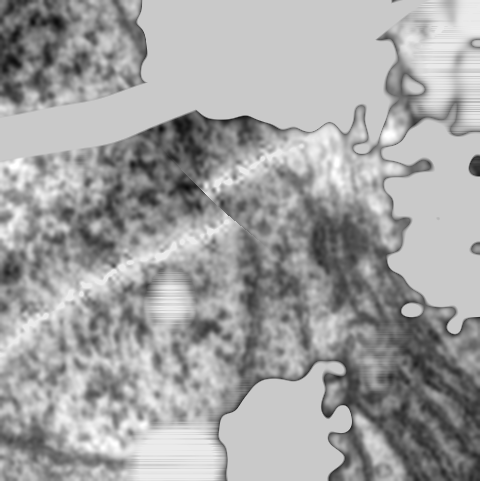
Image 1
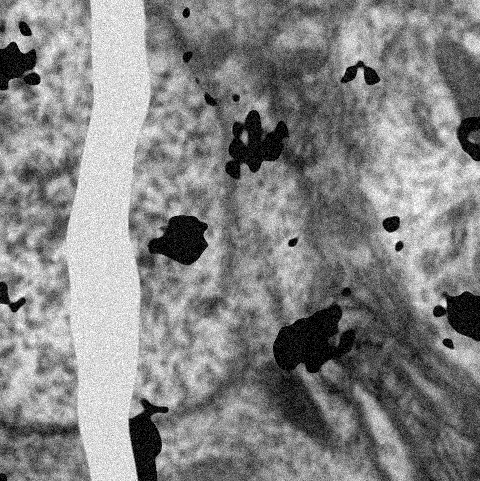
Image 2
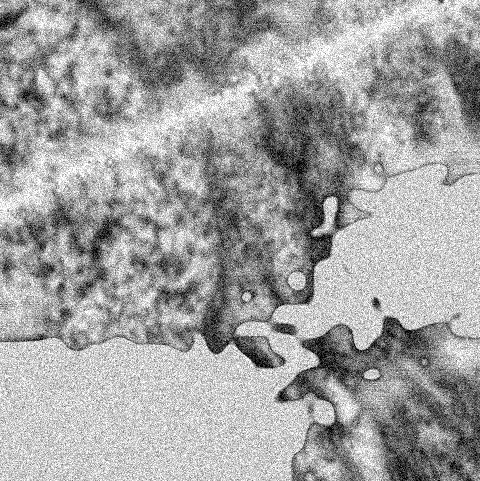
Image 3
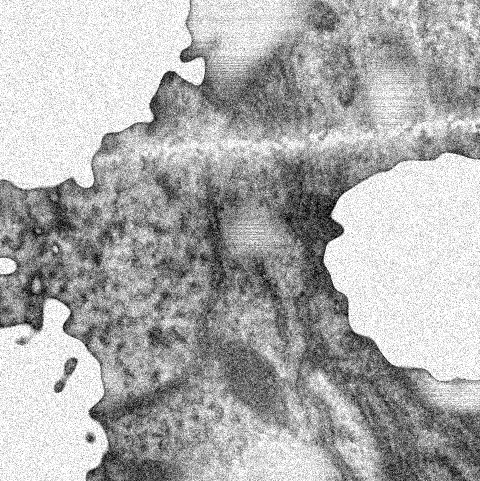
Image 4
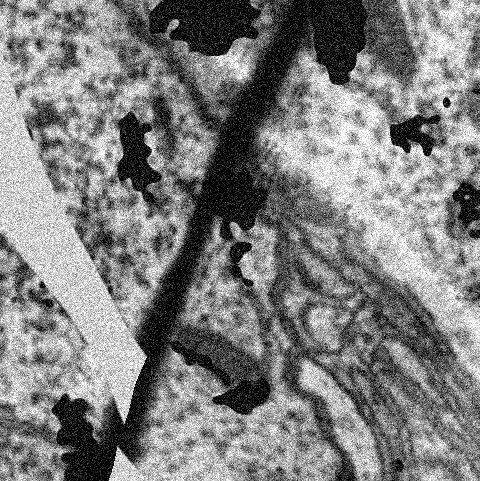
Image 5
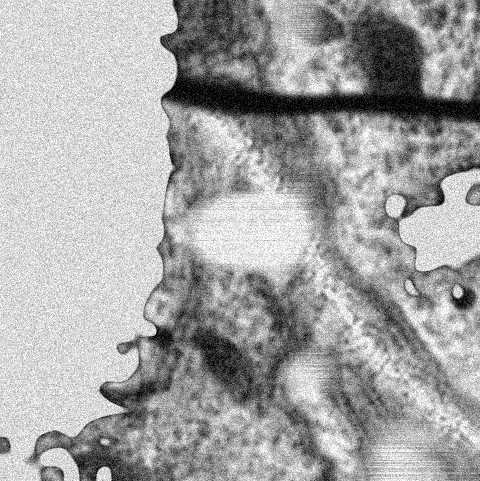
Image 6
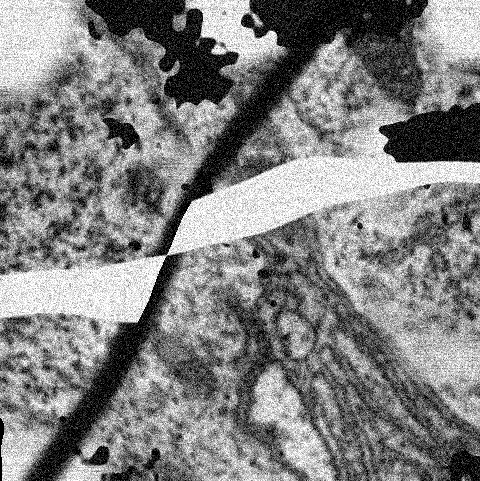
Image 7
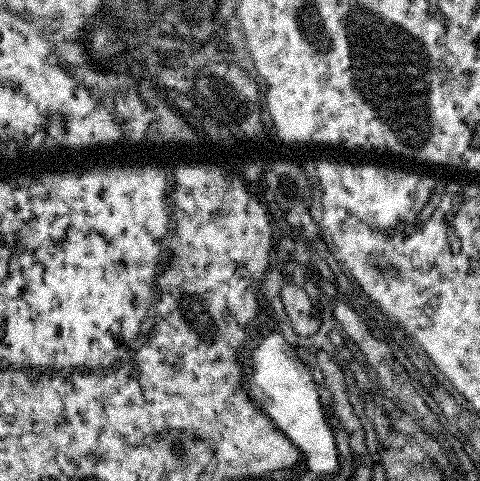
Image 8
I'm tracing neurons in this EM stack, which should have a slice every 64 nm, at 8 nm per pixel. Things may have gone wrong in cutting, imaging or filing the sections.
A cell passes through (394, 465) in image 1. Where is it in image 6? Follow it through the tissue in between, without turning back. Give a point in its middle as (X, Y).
(332, 438)

